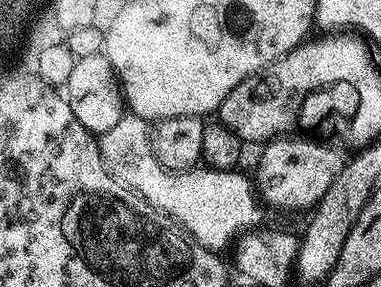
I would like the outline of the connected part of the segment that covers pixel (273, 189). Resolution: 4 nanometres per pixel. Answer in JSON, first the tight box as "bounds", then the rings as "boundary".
{"bounds":[254,134,346,209],"boundary":[[[281,134],[263,145],[264,153],[260,156],[254,180],[259,193],[262,196],[264,194],[270,203],[277,204],[280,208],[311,209],[326,194],[333,175],[344,168],[346,155],[340,148],[331,148],[328,144],[319,144],[304,136],[290,135],[292,134]]]}

